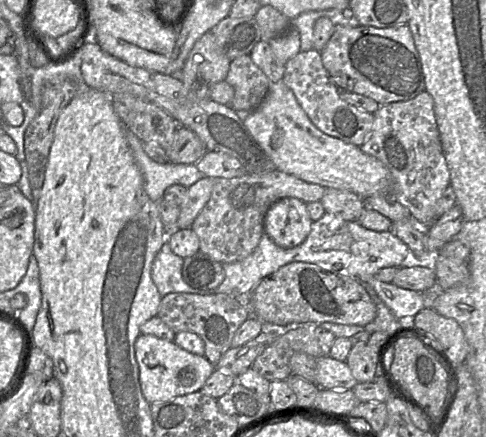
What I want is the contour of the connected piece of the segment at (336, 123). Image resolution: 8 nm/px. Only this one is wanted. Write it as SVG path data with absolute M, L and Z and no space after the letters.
M317 50L300 51L285 64L282 81L294 93L299 105L311 122L323 133L360 147L369 137L374 114L348 104L330 80Z

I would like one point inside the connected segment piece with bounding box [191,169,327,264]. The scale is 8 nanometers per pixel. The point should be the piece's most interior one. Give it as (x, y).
(229, 227)

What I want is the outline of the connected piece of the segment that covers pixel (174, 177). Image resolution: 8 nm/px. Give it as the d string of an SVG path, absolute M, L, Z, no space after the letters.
M124 123L123 125L128 146L142 174L145 191L153 201L160 201L165 189L172 184L189 188L204 177L196 164L169 161L165 164L156 163L144 151L143 142Z

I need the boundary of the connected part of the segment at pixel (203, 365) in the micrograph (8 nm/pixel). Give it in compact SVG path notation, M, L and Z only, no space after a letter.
M140 334L134 343L134 350L141 391L149 404L200 391L215 371L214 364L205 356L192 354L173 341L162 340L153 335Z

